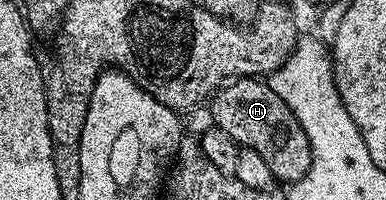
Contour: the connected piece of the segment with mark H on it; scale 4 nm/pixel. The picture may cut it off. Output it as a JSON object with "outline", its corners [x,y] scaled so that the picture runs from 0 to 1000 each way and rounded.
{"outline":[[[614,385],[560,450],[541,530],[547,615],[583,650],[619,735],[668,760],[718,905],[754,920],[798,860],[808,760],[793,670],[697,415],[661,385]]]}

